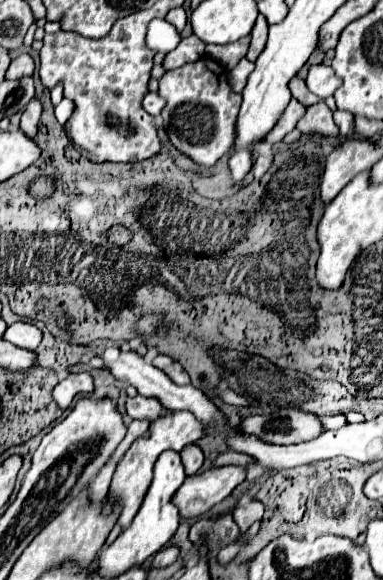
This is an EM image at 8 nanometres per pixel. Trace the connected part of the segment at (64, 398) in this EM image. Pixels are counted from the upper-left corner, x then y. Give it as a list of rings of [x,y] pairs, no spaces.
[[[88,371],[70,373],[66,379],[62,379],[62,381],[54,387],[54,401],[56,401],[62,409],[68,409],[78,395],[90,395],[90,393],[94,393],[92,375],[90,375]]]

